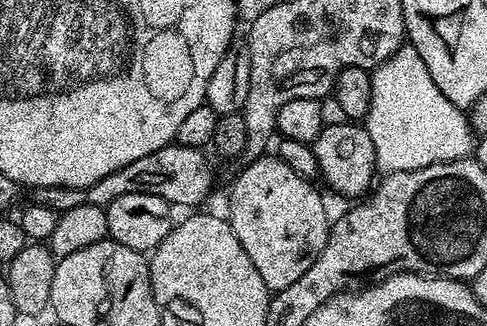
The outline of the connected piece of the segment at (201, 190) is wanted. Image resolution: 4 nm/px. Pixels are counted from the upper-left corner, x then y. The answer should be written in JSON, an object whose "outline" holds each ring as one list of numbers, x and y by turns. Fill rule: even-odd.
{"outline":[[170,143,154,154,148,154,130,162,122,170,107,175,92,187,42,187,35,188,32,192,33,203,49,207,55,212,62,213,80,205,98,205,106,208,110,202,122,197,126,193,154,194,173,207,196,206,202,203,212,188,212,170,201,149,184,147,178,143]]}

